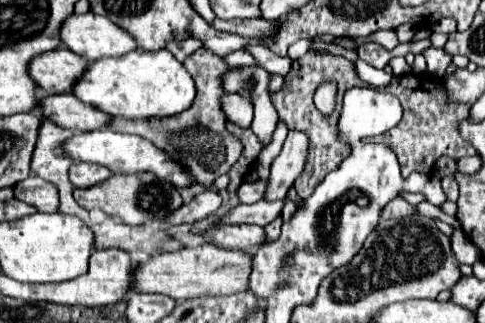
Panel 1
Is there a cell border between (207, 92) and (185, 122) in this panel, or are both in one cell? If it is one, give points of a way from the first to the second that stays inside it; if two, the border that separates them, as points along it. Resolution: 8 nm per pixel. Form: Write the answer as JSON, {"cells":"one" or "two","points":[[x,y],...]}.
{"cells":"one","points":[[197,107]]}

